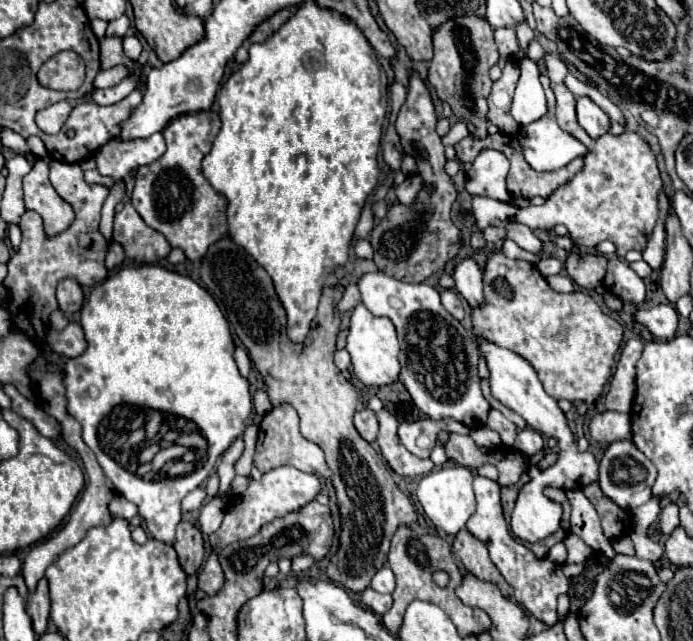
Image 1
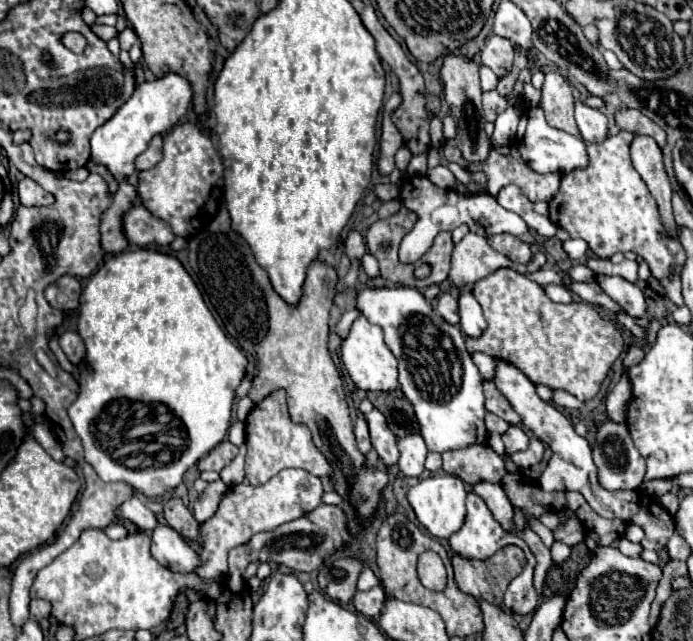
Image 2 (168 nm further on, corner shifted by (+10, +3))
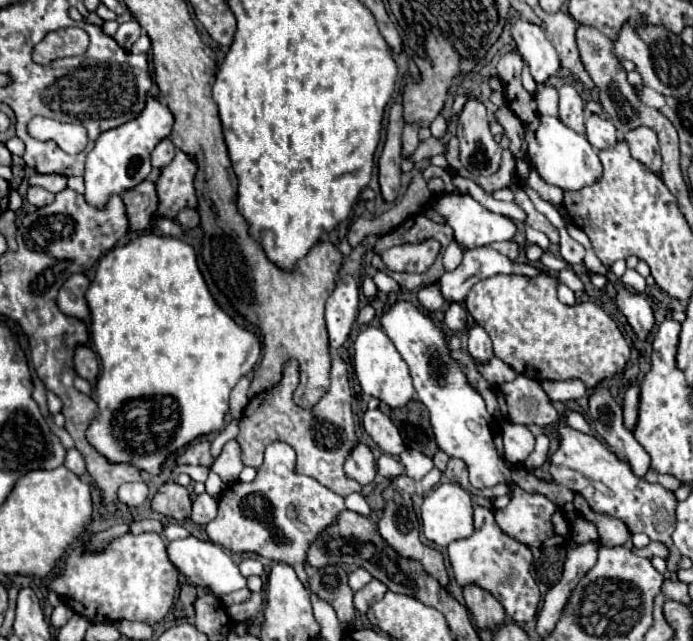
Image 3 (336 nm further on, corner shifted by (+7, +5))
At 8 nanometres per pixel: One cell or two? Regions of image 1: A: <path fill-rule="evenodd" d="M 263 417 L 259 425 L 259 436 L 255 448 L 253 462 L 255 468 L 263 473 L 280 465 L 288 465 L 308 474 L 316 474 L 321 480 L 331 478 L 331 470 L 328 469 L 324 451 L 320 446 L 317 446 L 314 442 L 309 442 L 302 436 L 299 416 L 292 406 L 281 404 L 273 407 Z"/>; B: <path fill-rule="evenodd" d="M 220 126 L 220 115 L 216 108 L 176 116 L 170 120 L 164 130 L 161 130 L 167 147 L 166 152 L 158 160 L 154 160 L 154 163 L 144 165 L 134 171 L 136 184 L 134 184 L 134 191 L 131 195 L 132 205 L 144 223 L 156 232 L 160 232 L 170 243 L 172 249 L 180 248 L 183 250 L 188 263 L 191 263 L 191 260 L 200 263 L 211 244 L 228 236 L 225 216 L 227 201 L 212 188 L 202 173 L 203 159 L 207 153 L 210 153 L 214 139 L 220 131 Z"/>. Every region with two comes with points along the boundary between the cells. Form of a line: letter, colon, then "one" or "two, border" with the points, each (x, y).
A: one
B: one

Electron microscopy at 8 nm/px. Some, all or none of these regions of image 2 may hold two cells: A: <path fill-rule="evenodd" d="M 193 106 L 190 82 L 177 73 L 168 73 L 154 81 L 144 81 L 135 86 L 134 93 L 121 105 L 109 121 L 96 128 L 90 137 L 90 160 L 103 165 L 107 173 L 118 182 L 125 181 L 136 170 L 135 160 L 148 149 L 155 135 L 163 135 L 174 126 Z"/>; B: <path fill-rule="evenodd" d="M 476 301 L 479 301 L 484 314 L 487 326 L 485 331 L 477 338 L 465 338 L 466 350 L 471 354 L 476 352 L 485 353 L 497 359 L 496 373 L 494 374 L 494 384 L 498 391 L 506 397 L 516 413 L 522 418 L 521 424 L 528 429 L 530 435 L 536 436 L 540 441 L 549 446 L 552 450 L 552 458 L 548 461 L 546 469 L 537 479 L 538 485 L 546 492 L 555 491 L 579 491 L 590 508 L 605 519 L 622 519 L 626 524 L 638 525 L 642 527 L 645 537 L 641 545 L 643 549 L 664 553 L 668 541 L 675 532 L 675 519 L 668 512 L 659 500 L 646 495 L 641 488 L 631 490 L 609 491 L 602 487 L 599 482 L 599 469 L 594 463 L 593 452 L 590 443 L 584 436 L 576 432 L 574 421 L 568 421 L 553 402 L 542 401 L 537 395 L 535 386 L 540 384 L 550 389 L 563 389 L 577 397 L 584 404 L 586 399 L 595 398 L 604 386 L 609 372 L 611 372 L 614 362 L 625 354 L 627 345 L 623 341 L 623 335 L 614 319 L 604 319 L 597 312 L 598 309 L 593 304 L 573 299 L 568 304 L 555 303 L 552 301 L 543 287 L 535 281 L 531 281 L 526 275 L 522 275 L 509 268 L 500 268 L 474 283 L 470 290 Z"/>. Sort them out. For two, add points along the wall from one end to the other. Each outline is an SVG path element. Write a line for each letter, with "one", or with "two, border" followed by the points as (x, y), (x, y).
A: one
B: two, border (497, 360), (505, 360), (513, 364), (534, 386)

